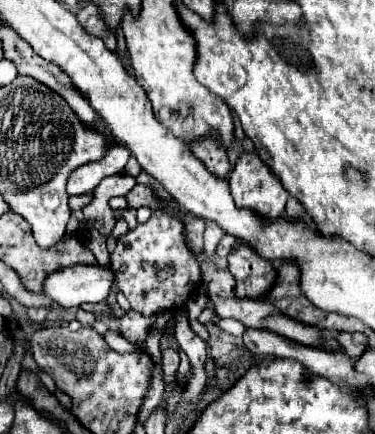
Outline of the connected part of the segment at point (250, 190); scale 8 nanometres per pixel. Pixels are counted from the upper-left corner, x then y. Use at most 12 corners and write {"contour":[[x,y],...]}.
{"contour":[[255,152],[229,174],[237,208],[267,220],[285,214],[287,192]]}

